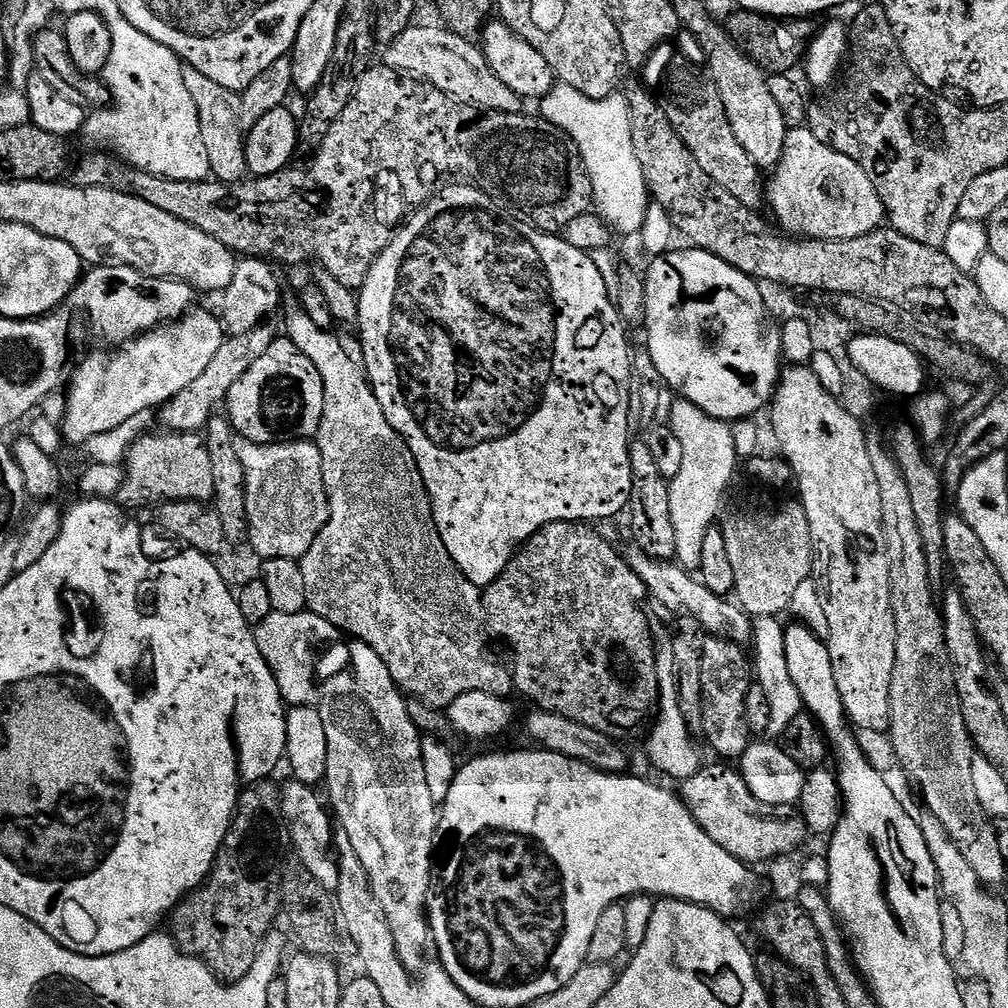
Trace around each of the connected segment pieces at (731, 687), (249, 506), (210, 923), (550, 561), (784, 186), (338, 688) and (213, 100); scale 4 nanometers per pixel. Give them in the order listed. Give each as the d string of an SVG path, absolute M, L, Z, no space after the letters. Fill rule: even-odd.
M708 636L702 647L702 721L703 739L717 752L719 759L724 762L736 762L746 754L748 745L753 743L754 736L749 732L746 718L747 692L754 683L754 664L743 647L731 644L717 636Z
M238 438L238 459L245 470L246 514L250 548L263 561L274 558L301 560L314 546L314 538L328 521L328 495L322 478L322 454L312 440L288 444L255 444Z
M271 779L257 780L249 783L247 787L241 791L240 800L236 803L236 816L232 819L230 830L226 834L226 838L218 850L216 860L212 864L212 870L208 874L208 879L205 880L195 892L185 896L184 899L176 905L170 916L170 921L172 920L170 935L179 946L180 951L188 956L193 956L196 960L202 961L202 963L206 965L221 982L235 982L241 980L246 973L249 972L254 966L256 956L260 953L260 948L264 944L265 938L267 938L269 932L273 931L275 925L272 924L276 920L275 888L280 884L280 876L282 877L282 871L286 861L286 851L284 852L284 844L286 848L286 829L284 827L284 815L282 814L282 798L280 797L281 785L279 783L272 783L273 781Z
M563 520L557 524L548 524L539 528L534 535L517 551L512 561L498 574L494 583L483 589L484 622L489 633L492 632L500 640L508 643L512 651L512 682L517 693L521 692L528 700L533 700L537 709L562 714L574 722L582 722L582 726L590 726L590 730L598 730L606 734L611 740L617 742L629 742L645 735L650 721L658 708L660 687L658 686L658 674L656 673L656 647L652 644L652 631L648 625L649 613L640 609L640 599L645 599L644 584L634 574L634 570L628 565L627 559L620 556L595 532L595 527L584 522L569 522Z
M807 126L788 129L782 158L766 180L766 204L785 233L810 240L862 238L886 220L884 203L866 170L846 154L826 146Z
M359 642L351 645L353 648L348 652L348 669L340 672L337 676L332 676L324 684L324 689L318 692L318 707L322 714L322 726L326 726L326 774L324 780L328 784L328 796L331 811L338 821L339 827L346 830L350 837L350 842L354 846L354 854L358 854L358 859L362 866L366 866L366 874L370 878L370 886L374 890L374 898L378 898L378 903L382 905L382 910L386 910L386 920L390 922L390 932L394 934L396 943L396 953L402 962L402 966L407 968L409 973L416 974L423 969L426 963L424 951L430 948L430 929L428 927L428 894L432 886L434 875L434 849L437 847L436 821L438 819L438 805L434 798L430 798L430 790L426 787L426 769L422 767L422 746L420 745L422 733L412 721L412 715L408 713L409 701L405 693L401 692L396 684L396 679L386 670L386 662L378 658L378 654L370 646Z
M185 67L182 82L186 82L186 90L190 98L194 98L194 106L198 106L198 126L202 126L202 146L206 146L206 158L210 162L210 173L217 181L235 185L249 175L244 153L246 133L240 128L240 98L237 93L226 90L226 86L218 86L218 82L206 78L202 70Z

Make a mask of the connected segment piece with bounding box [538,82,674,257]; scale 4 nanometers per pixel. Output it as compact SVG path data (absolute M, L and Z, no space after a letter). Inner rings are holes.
M560 82L545 94L538 106L539 115L563 130L578 146L582 162L590 174L595 211L612 232L632 236L642 227L640 238L647 255L660 256L669 251L674 229L665 208L650 203L648 183L642 174L638 154L634 154L627 95L613 94L595 100L574 90L574 86Z

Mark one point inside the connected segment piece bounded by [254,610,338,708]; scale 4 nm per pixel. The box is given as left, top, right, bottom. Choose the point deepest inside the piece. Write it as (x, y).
(289, 642)

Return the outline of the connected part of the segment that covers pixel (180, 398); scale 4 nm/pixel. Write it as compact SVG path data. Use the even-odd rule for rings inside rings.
M265 322L246 334L228 336L218 354L214 354L210 366L206 366L206 371L200 377L194 378L194 382L190 382L186 390L174 394L174 398L160 405L159 427L164 427L161 429L169 433L203 433L212 417L221 411L222 405L227 401L230 386L234 386L234 382L238 382L238 378L242 378L242 374L246 374L246 370L250 370L250 366L254 366L254 362L258 362L258 358L262 358L262 354L266 354L266 350L270 350L272 343L277 340L278 332L275 332L270 325L271 323Z

